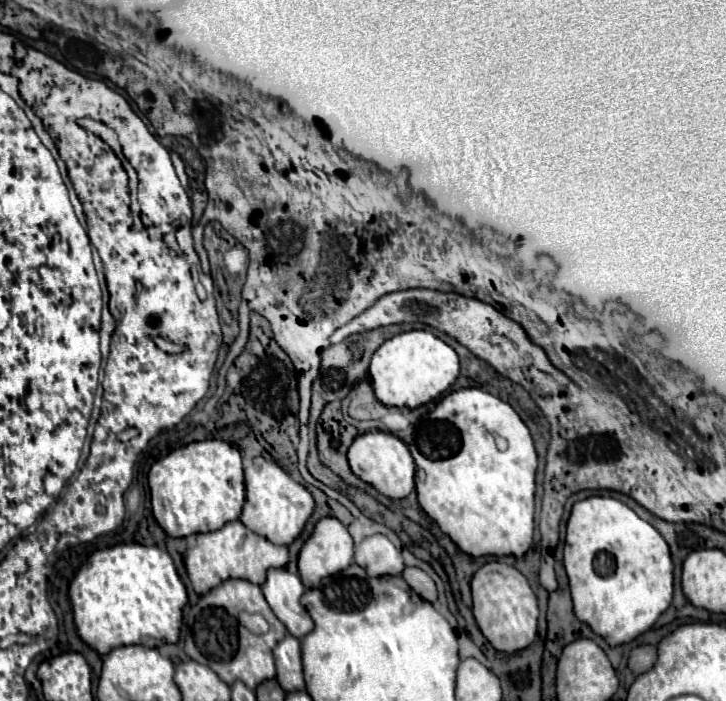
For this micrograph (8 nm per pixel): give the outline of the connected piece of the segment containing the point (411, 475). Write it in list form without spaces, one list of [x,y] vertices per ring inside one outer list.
[[[377,431],[359,435],[353,441],[347,457],[353,473],[365,483],[373,485],[379,493],[387,495],[389,499],[403,499],[415,489],[415,461],[411,457],[411,451],[399,437],[391,433]]]

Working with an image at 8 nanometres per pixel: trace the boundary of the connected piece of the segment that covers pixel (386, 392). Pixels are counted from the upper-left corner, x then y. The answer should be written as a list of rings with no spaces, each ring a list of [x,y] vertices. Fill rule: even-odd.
[[[407,331],[387,339],[373,355],[369,377],[375,397],[383,405],[393,407],[421,407],[443,395],[459,375],[459,357],[445,341],[431,331]]]

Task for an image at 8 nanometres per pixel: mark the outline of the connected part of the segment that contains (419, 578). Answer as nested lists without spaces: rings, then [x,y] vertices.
[[[407,567],[407,569],[403,571],[403,579],[409,583],[409,587],[411,587],[415,593],[419,593],[419,597],[423,597],[423,599],[427,599],[427,601],[431,601],[431,603],[437,601],[435,583],[433,583],[433,579],[431,579],[427,573],[423,573],[421,569],[417,569],[417,567]]]

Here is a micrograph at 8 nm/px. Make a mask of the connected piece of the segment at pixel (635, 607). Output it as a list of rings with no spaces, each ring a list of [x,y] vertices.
[[[589,497],[571,509],[565,539],[565,571],[575,615],[611,647],[653,627],[673,599],[673,561],[663,535],[613,497]]]

